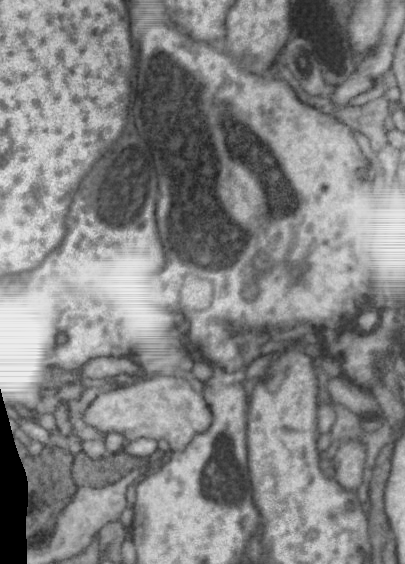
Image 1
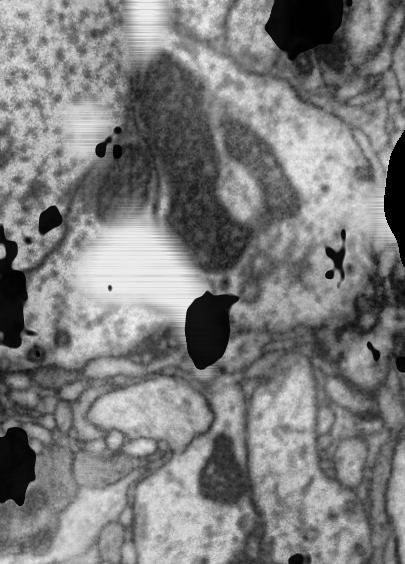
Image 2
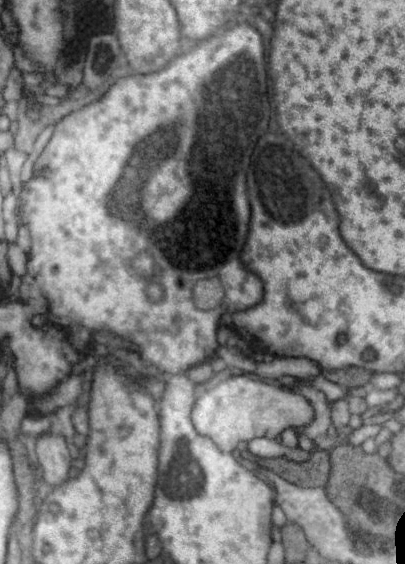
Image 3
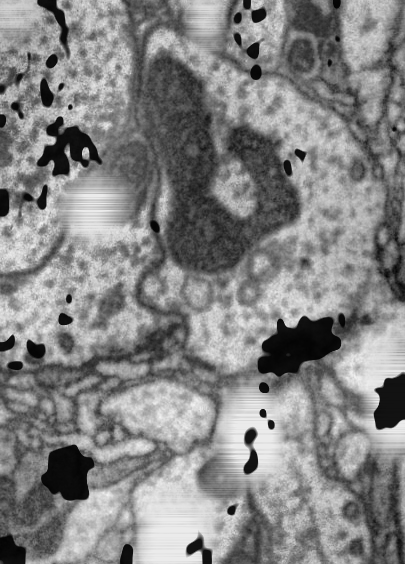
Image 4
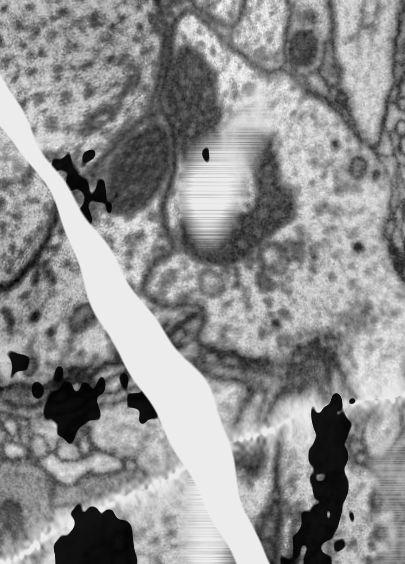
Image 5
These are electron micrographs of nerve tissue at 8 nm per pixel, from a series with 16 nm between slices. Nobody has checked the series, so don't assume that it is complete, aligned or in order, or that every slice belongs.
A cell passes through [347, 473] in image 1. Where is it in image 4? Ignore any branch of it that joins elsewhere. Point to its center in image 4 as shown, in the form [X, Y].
[352, 455]

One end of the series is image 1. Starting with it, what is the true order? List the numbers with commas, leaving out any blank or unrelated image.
1, 2, 3, 4, 5

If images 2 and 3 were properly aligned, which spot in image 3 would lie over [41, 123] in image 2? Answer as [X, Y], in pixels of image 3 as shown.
[363, 123]

